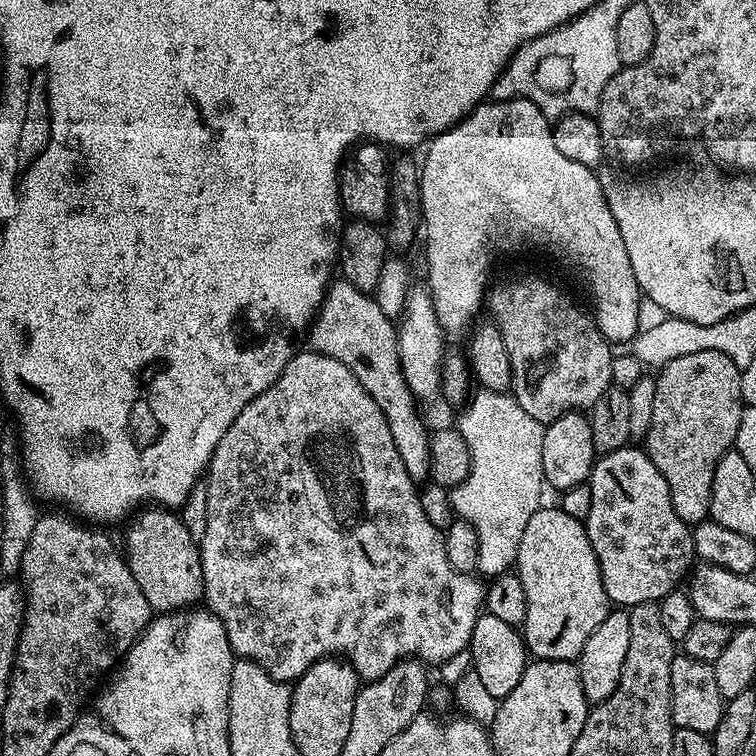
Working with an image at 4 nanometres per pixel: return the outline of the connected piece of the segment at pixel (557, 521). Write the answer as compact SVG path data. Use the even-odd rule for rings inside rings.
M559 506L541 507L526 525L514 572L526 590L528 603L522 625L525 648L538 660L575 661L586 646L586 638L602 626L610 611L604 576L587 527Z

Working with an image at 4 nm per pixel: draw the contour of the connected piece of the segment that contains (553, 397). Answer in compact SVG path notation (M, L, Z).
M520 276L517 280L512 280L509 284L491 285L490 291L486 296L486 308L492 311L491 319L499 328L502 338L506 342L506 354L510 354L510 366L512 367L512 386L511 391L514 397L519 402L523 410L538 422L545 426L552 424L558 417L567 412L575 412L577 410L591 410L598 402L598 398L602 398L602 394L612 384L612 358L614 355L613 345L608 341L603 334L600 333L600 328L596 324L595 319L591 315L588 316L559 288L556 284L551 284L548 280L543 280L540 276Z

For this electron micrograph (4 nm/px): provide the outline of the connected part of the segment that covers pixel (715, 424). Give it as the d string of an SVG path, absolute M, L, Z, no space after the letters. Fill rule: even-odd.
M702 350L698 354L686 354L686 358L674 358L674 362L664 365L655 377L654 418L646 437L646 451L654 466L658 466L662 478L666 478L674 514L678 514L686 525L695 526L709 519L714 470L722 457L733 451L738 426L744 417L746 405L742 398L741 371L726 354Z

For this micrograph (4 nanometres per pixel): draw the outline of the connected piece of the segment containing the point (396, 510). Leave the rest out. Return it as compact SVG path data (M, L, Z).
M315 350L307 351L297 351L293 355L292 361L286 366L283 374L267 390L262 394L258 394L258 398L254 398L249 402L242 410L242 414L238 414L238 418L234 418L230 430L226 430L226 434L222 434L222 442L218 442L218 446L212 455L212 461L207 466L206 484L208 480L208 489L204 492L204 537L201 535L198 540L200 557L202 558L202 574L204 575L204 600L210 611L222 622L233 653L239 659L253 660L258 666L262 666L262 670L266 670L266 674L270 674L270 678L275 680L295 682L300 679L302 674L306 674L306 670L310 666L314 666L319 660L329 658L347 660L356 671L356 675L364 682L382 678L401 660L415 658L428 666L433 666L432 664L441 666L471 645L474 626L486 608L485 581L467 572L454 570L454 566L450 566L450 562L446 558L444 532L430 526L430 518L426 518L426 514L422 514L422 502L420 501L417 481L412 480L410 474L406 474L406 466L402 466L402 458L398 458L398 446L394 446L394 438L390 438L390 426L386 426L386 418L382 414L382 410L374 402L374 398L370 398L370 394L366 394L366 390L362 390L358 378L354 378L354 374L350 374L350 370L346 370L346 366L342 366L342 362L338 362L329 356L323 356L321 352Z

